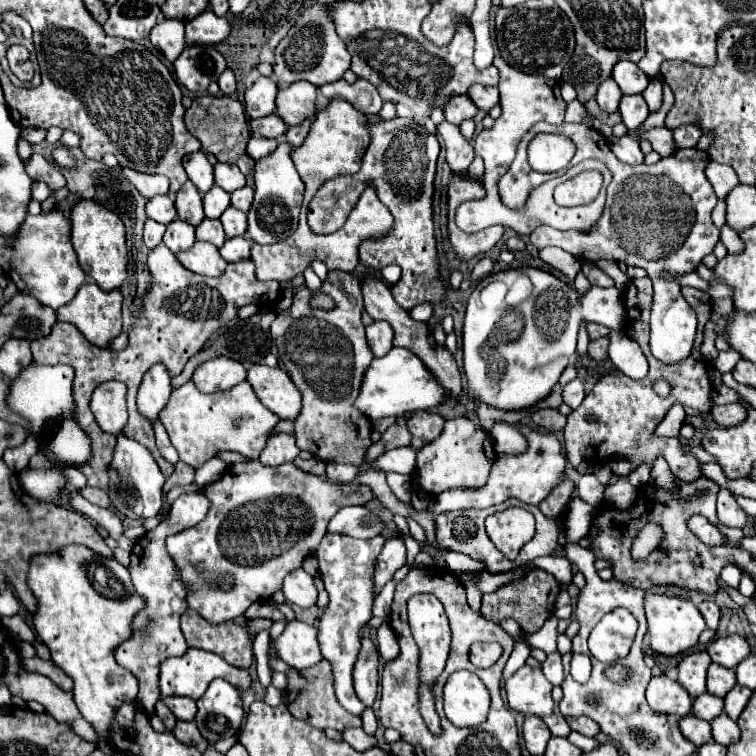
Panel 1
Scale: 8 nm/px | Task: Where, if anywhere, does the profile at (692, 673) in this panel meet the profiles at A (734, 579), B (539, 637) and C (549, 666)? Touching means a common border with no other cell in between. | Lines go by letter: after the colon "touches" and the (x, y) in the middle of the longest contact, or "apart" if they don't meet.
A: apart
B: apart
C: apart

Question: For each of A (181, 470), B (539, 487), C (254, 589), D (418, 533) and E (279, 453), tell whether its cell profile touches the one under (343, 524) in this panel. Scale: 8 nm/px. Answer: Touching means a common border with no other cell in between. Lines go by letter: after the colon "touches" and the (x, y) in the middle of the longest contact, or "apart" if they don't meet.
A: apart
B: apart
C: touches (338, 511)
D: apart
E: apart

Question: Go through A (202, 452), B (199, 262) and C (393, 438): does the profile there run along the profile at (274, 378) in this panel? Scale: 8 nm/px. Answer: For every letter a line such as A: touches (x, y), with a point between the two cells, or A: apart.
A: touches (261, 401)
B: apart
C: apart

